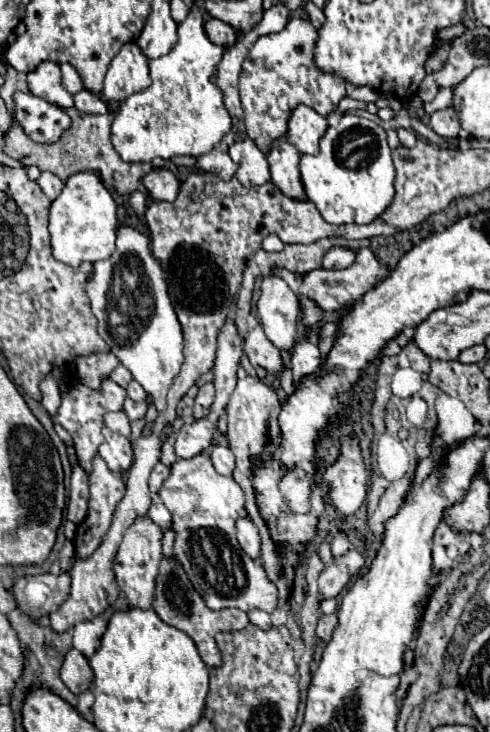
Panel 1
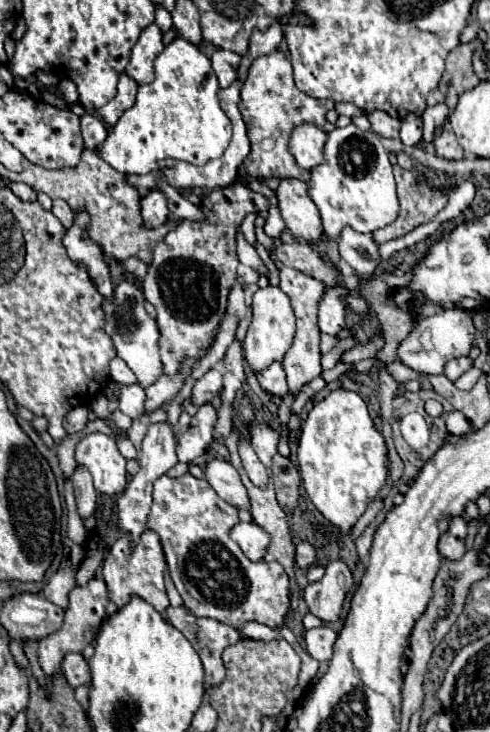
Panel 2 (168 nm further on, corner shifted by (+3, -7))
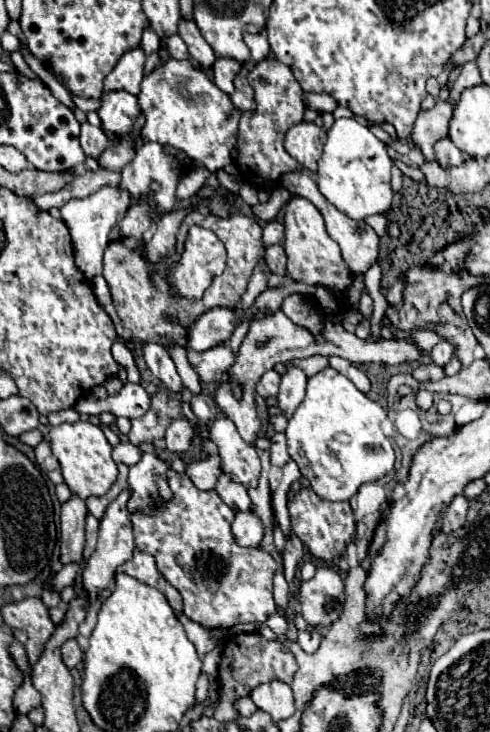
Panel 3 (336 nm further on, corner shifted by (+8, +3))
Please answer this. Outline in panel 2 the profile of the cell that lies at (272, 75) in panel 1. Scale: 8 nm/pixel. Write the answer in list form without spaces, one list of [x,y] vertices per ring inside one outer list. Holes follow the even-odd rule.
[[[275,51],[271,55],[263,55],[261,59],[255,59],[241,89],[241,111],[249,125],[249,141],[251,141],[251,153],[243,161],[245,171],[255,179],[295,177],[301,181],[309,181],[309,171],[301,169],[295,163],[293,155],[289,153],[287,147],[289,137],[291,131],[301,123],[313,123],[323,127],[325,113],[333,107],[335,103],[313,99],[295,87],[293,67],[289,63],[289,51]]]

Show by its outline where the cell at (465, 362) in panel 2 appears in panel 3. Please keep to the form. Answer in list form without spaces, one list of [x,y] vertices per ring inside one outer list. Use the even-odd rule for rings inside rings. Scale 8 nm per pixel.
[[[448,341],[438,343],[438,345],[430,351],[432,363],[436,363],[436,365],[440,365],[440,367],[448,365],[448,363],[450,363],[450,359],[452,359],[452,355],[454,355],[454,345],[452,345],[452,343],[448,343]]]

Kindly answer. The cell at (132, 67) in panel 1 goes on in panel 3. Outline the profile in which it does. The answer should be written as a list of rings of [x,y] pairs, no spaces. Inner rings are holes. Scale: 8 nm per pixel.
[[[112,91],[102,95],[102,105],[96,111],[102,119],[104,131],[116,135],[116,133],[128,133],[132,131],[134,119],[138,117],[138,105],[136,95],[128,91]]]

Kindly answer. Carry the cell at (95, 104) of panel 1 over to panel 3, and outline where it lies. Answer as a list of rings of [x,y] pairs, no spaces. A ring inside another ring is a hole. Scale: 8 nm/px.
[[[88,121],[82,123],[82,133],[80,133],[80,145],[86,155],[90,157],[100,157],[102,151],[108,147],[108,137],[104,135],[102,127],[94,127]]]

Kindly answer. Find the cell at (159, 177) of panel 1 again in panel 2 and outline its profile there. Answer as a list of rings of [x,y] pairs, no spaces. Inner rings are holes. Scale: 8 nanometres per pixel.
[[[151,191],[141,199],[141,219],[147,229],[163,225],[167,219],[167,211],[167,201],[161,191]]]

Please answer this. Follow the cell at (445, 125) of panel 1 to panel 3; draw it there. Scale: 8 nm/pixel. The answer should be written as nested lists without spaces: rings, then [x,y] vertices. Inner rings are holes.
[[[446,137],[446,139],[440,139],[436,145],[434,145],[434,153],[436,153],[436,159],[440,165],[444,167],[452,167],[452,165],[460,165],[466,157],[464,153]]]

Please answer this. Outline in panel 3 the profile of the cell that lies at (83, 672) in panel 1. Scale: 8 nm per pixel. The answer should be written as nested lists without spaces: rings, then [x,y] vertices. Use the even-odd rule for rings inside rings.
[[[68,639],[62,645],[62,661],[64,661],[64,665],[68,669],[72,669],[72,667],[78,667],[82,663],[82,659],[84,659],[84,653],[80,651],[76,639]]]

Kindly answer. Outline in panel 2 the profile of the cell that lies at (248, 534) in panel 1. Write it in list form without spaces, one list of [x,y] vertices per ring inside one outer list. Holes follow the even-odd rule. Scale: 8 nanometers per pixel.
[[[237,523],[231,531],[231,539],[241,547],[241,551],[251,559],[251,561],[261,561],[265,557],[265,551],[269,547],[269,533],[261,529],[257,523]]]

